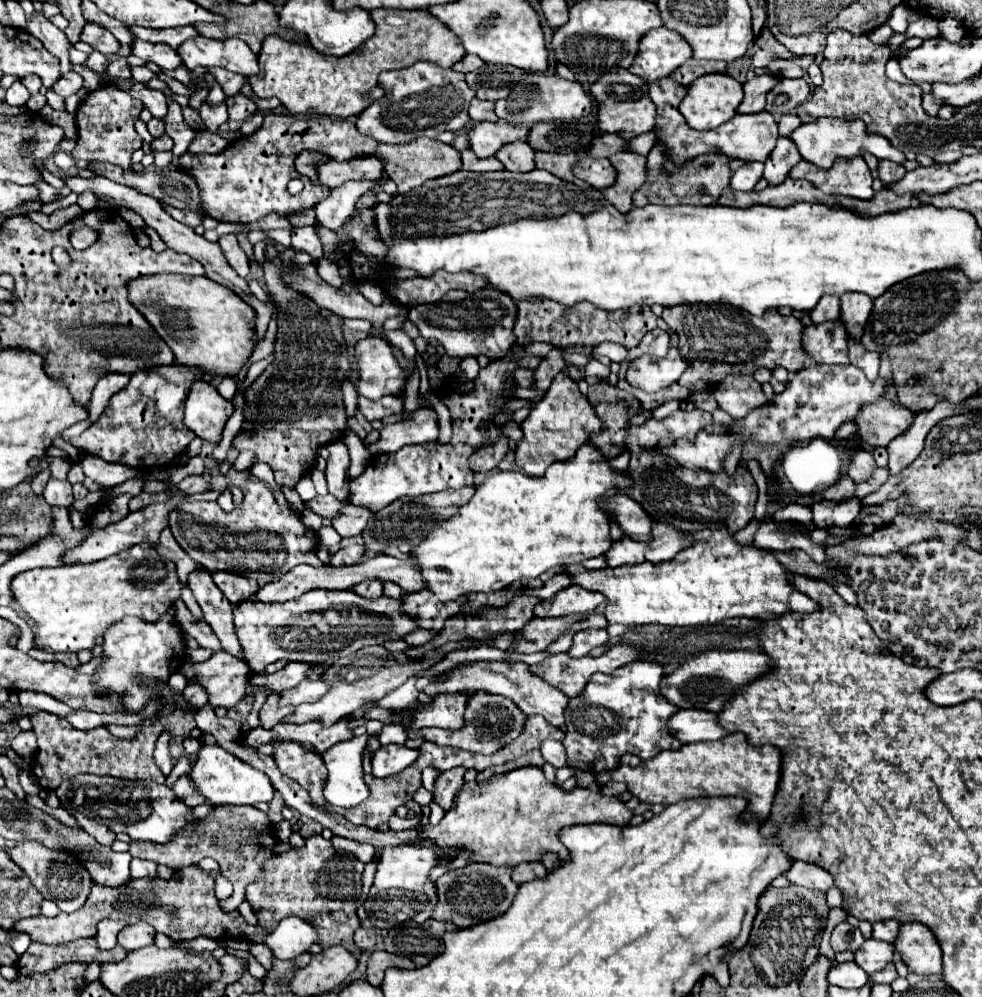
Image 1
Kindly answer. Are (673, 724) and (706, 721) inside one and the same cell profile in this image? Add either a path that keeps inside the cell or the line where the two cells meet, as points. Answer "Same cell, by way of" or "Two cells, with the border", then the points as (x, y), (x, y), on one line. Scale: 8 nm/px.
Same cell, by way of (691, 728)

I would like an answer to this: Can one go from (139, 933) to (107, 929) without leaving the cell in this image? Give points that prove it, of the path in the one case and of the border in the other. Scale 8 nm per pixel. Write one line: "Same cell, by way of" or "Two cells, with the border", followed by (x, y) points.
Two cells, with the border (118, 945), (118, 934), (127, 925)

